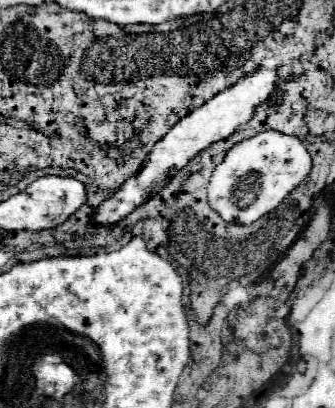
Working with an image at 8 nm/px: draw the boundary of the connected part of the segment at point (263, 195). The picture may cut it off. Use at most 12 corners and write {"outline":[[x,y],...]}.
{"outline":[[263,131],[213,169],[209,205],[249,225],[307,175],[295,135]]}

